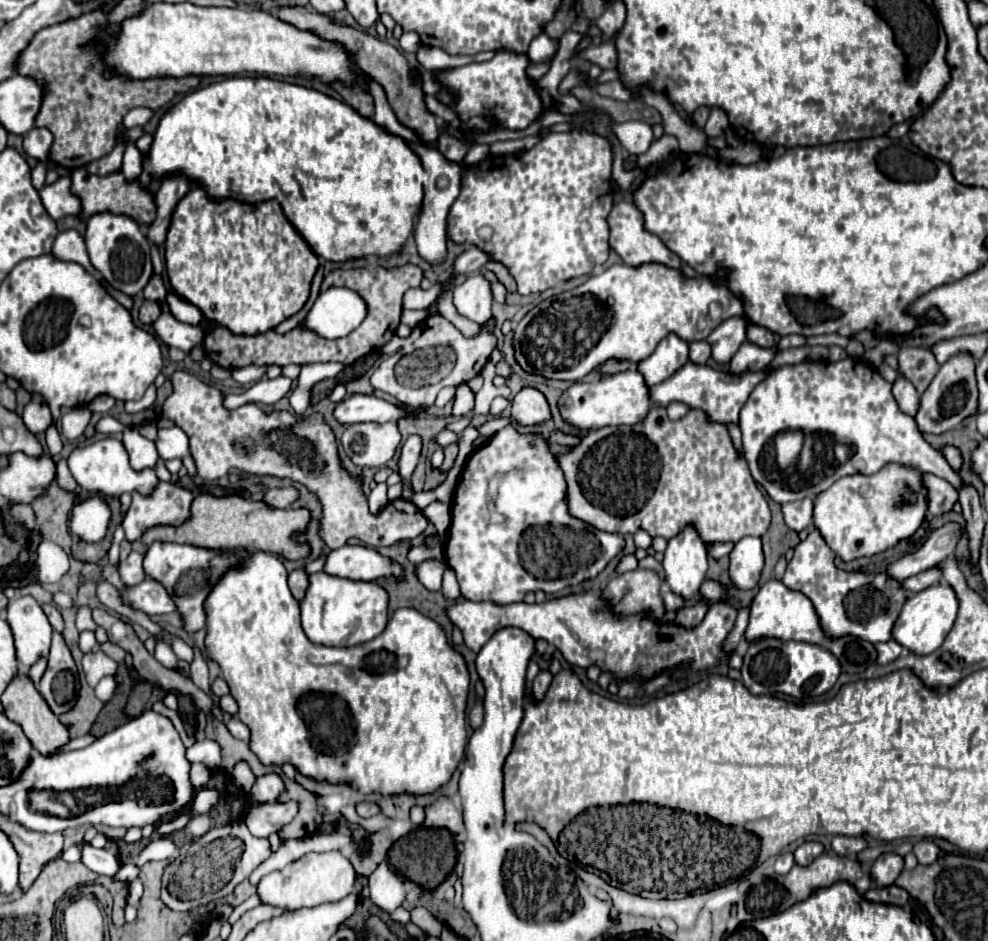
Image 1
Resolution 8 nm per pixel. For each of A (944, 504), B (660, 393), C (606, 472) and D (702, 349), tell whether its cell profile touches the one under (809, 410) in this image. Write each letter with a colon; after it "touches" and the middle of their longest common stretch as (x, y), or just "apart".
A: touches (942, 478)
B: touches (749, 396)
C: touches (749, 469)
D: apart

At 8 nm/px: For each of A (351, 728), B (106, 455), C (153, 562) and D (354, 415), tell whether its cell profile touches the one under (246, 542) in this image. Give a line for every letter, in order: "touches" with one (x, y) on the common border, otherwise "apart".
A: touches (256, 550)
B: apart
C: touches (189, 544)
D: apart

